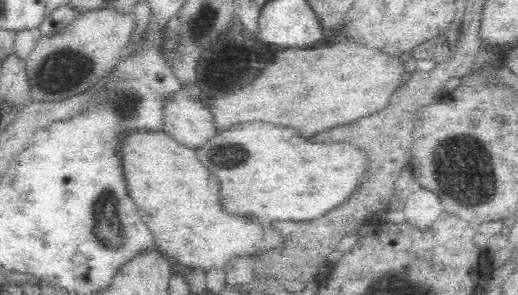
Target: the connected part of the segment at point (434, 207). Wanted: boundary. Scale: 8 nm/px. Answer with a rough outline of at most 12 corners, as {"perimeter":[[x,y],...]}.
{"perimeter":[[429,189],[409,195],[404,216],[427,229],[443,211]]}

